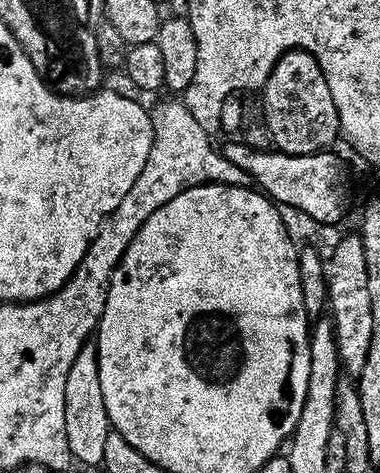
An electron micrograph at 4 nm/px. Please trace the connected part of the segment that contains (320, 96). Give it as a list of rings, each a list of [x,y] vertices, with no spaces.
[[[304,51],[281,54],[273,74],[265,84],[265,118],[263,124],[272,144],[287,155],[315,155],[334,148],[337,137],[342,136],[339,107],[327,87],[327,79],[319,63]]]

